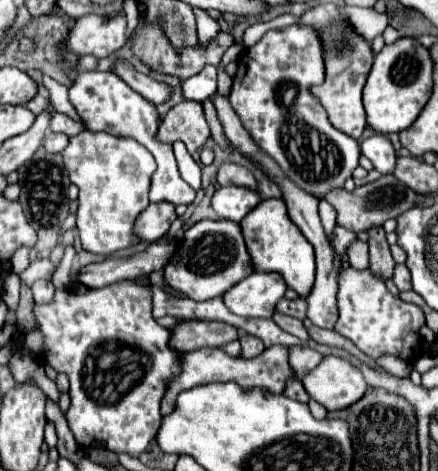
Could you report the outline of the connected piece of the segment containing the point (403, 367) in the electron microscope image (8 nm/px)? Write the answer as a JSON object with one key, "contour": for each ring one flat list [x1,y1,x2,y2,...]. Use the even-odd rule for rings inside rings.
{"contour":[[381,356,376,360,376,362,379,364,379,366,385,368,385,370,387,370,389,373,401,378,409,377,412,370,412,366,405,364,403,360,397,358,396,356]]}

